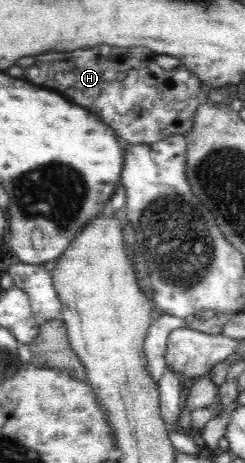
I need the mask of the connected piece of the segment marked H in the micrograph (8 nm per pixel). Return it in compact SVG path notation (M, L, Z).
M107 45L73 52L50 52L36 56L38 62L34 64L34 68L24 70L22 78L40 88L44 86L43 89L56 92L70 103L88 111L111 128L115 138L123 144L152 144L170 135L188 133L194 121L196 106L207 102L206 95L210 89L202 87L200 81L182 67L174 71L162 70L156 65L156 56L143 47L124 50Z

